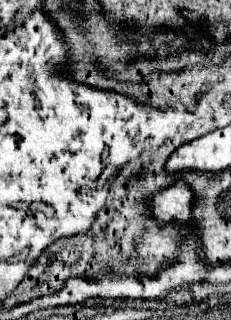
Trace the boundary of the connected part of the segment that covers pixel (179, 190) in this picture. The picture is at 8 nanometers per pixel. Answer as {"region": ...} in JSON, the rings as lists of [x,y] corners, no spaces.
{"region":[[[177,183],[171,189],[153,195],[149,199],[153,207],[153,215],[157,221],[167,223],[167,221],[191,221],[191,203],[193,203],[193,193],[183,185]]]}

